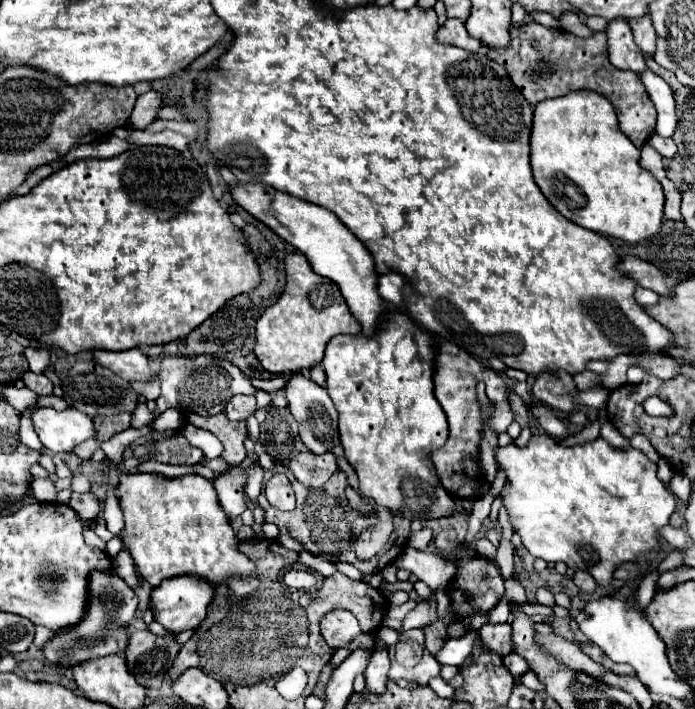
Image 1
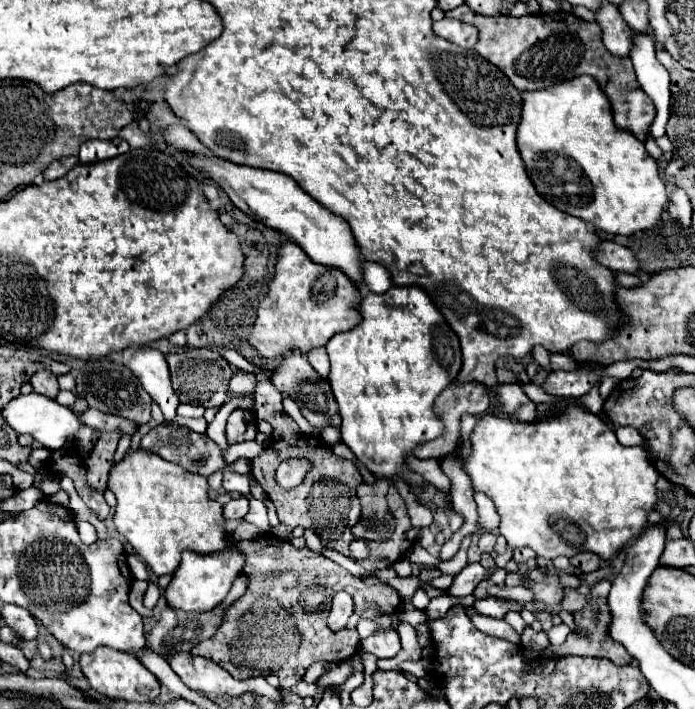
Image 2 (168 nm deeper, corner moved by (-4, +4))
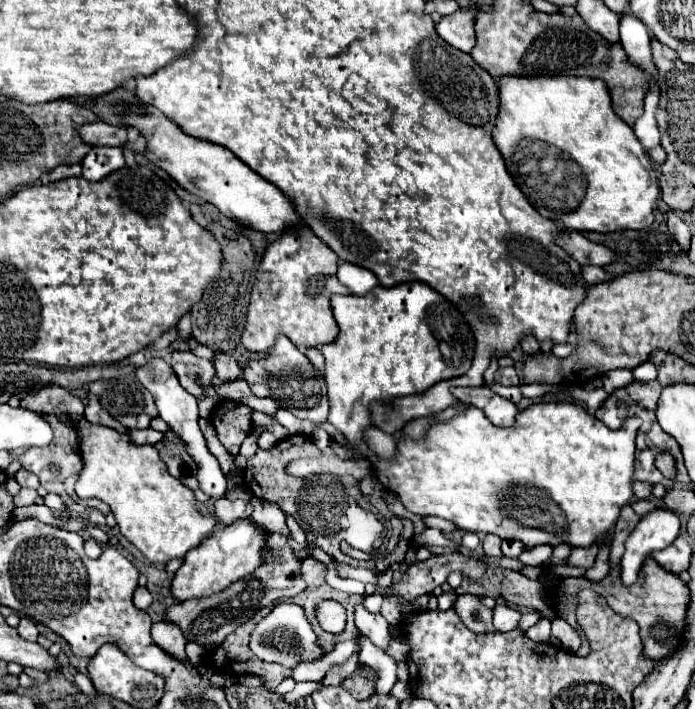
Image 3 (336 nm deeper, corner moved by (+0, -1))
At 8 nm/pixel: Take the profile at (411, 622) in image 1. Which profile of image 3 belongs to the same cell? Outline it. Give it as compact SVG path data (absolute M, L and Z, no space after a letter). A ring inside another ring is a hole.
M536 545L534 549L526 549L520 555L520 561L524 565L542 565L544 561L548 561L552 557L552 551L554 551L552 545Z

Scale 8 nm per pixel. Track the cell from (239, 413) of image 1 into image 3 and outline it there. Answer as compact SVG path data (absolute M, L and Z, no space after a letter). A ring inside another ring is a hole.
M214 351L214 367L216 367L216 377L220 381L234 381L234 379L242 377L240 367L230 353Z

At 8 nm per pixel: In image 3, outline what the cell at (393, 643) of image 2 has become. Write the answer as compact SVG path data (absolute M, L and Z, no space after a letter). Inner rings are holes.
M362 603L354 607L354 621L356 627L370 637L370 641L382 649L388 647L390 643L390 633L388 633L388 621L380 613L370 613Z

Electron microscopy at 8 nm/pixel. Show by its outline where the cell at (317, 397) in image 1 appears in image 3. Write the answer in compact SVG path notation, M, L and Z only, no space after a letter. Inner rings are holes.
M278 337L276 345L268 351L264 359L250 361L244 367L242 377L246 379L256 397L272 397L278 407L288 409L298 419L306 419L312 423L324 423L328 419L326 381L322 373L288 337Z

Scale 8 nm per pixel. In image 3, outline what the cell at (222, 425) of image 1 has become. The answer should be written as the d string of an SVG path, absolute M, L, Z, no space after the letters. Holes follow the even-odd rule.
M220 403L220 407L216 407L210 415L210 421L218 433L220 443L230 455L236 457L242 441L248 437L248 431L252 431L252 409L246 405L226 407Z

